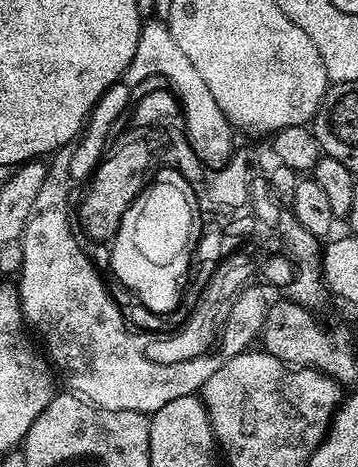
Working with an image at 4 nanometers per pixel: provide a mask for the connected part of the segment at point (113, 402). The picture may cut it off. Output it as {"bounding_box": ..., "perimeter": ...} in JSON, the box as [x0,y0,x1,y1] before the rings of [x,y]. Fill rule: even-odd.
{"bounding_box":[19,161,222,416],"perimeter":[[[50,161],[47,180],[43,180],[43,188],[39,188],[39,196],[35,196],[35,208],[31,208],[31,216],[25,225],[21,237],[21,269],[19,271],[19,297],[21,312],[26,323],[33,326],[45,337],[49,345],[47,358],[55,367],[56,373],[66,382],[68,389],[78,398],[84,398],[93,406],[115,412],[139,412],[151,416],[163,404],[171,400],[179,400],[179,396],[197,394],[203,384],[215,376],[220,368],[222,359],[213,358],[212,353],[199,356],[195,360],[183,360],[179,364],[159,364],[150,362],[146,351],[137,347],[135,339],[129,335],[125,327],[125,318],[117,307],[115,299],[109,295],[103,279],[97,275],[93,262],[81,251],[77,243],[78,235],[75,233],[75,222],[69,219],[69,190],[71,180],[63,180],[61,164],[56,166]]]}

